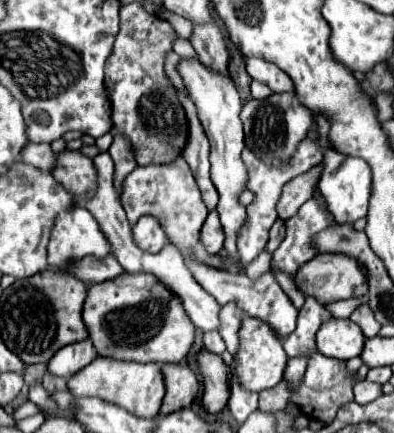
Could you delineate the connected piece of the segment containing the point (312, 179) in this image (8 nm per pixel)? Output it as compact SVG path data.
M323 164L311 168L309 172L301 174L301 176L295 176L295 180L289 180L283 186L283 192L281 192L281 198L277 204L277 216L281 220L289 220L291 216L295 216L299 206L313 196L313 188L319 182L321 170L323 170Z

